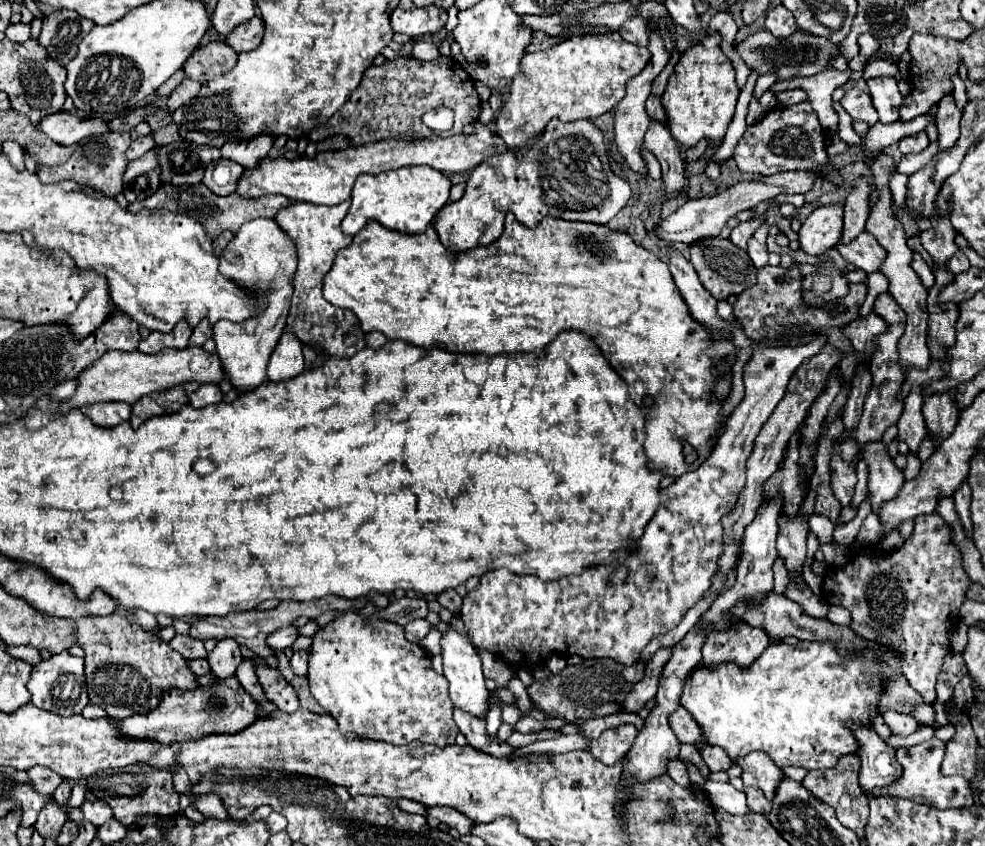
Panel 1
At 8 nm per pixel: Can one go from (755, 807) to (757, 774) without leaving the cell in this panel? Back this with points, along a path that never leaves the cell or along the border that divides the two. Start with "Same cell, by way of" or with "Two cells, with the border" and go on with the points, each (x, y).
Two cells, with the border (746, 787), (753, 786), (753, 788), (758, 788), (759, 790), (762, 790), (763, 794), (766, 796), (766, 799), (769, 799), (772, 802)

